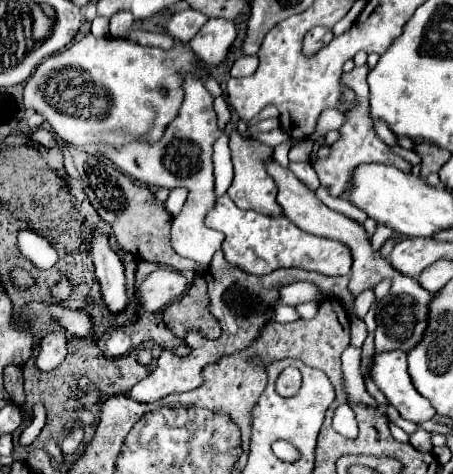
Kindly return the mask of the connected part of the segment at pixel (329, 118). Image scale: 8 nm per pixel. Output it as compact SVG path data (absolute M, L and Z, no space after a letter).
M328 108L324 110L317 121L315 131L310 136L313 141L313 151L309 157L309 161L313 164L317 159L319 150L318 140L327 135L331 130L338 130L345 123L345 116L336 109Z

